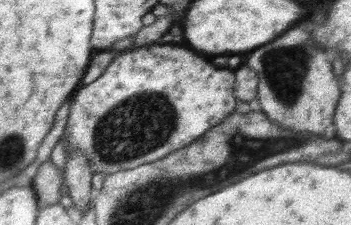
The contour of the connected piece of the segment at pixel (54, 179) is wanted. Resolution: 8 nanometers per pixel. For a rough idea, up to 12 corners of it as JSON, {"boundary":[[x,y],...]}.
{"boundary":[[46,159],[31,187],[40,208],[57,204],[65,192],[63,168]]}

